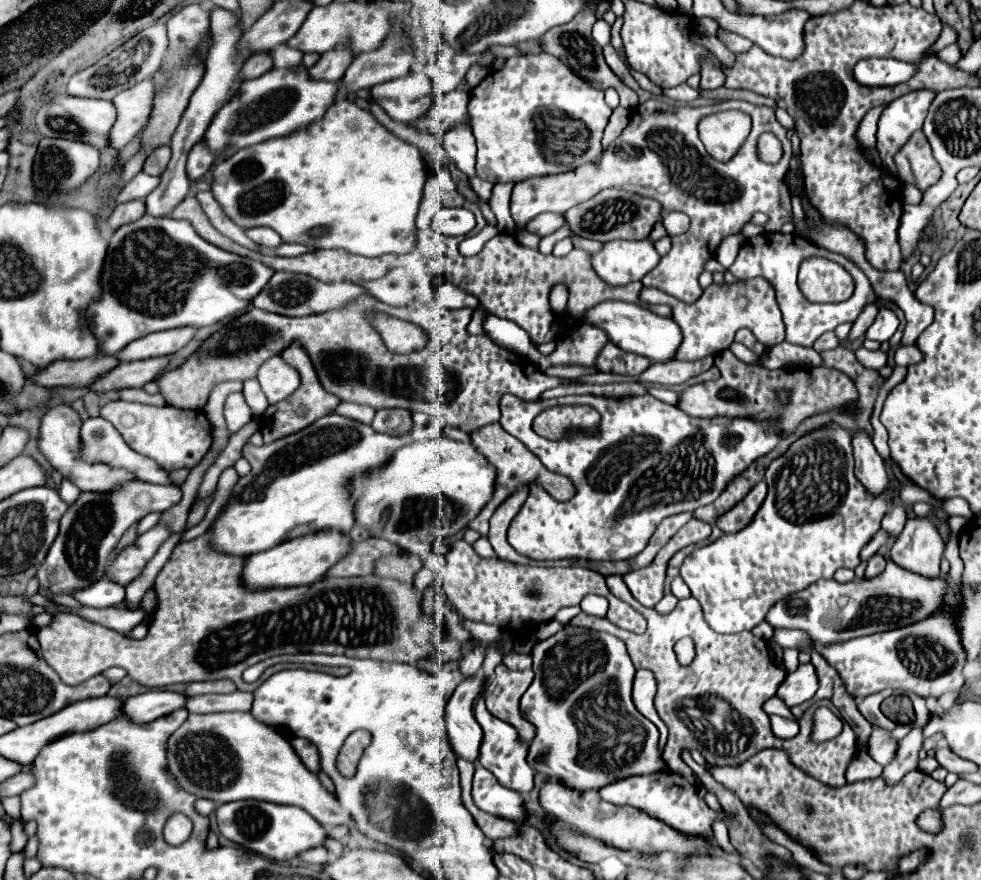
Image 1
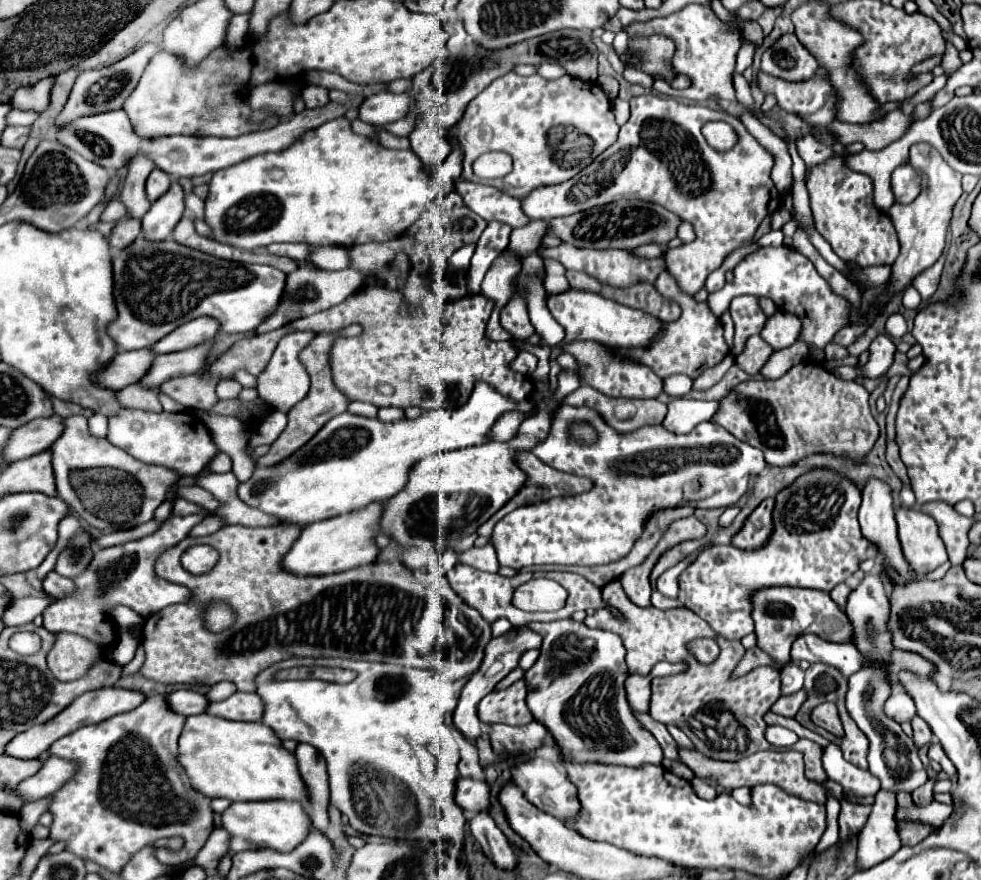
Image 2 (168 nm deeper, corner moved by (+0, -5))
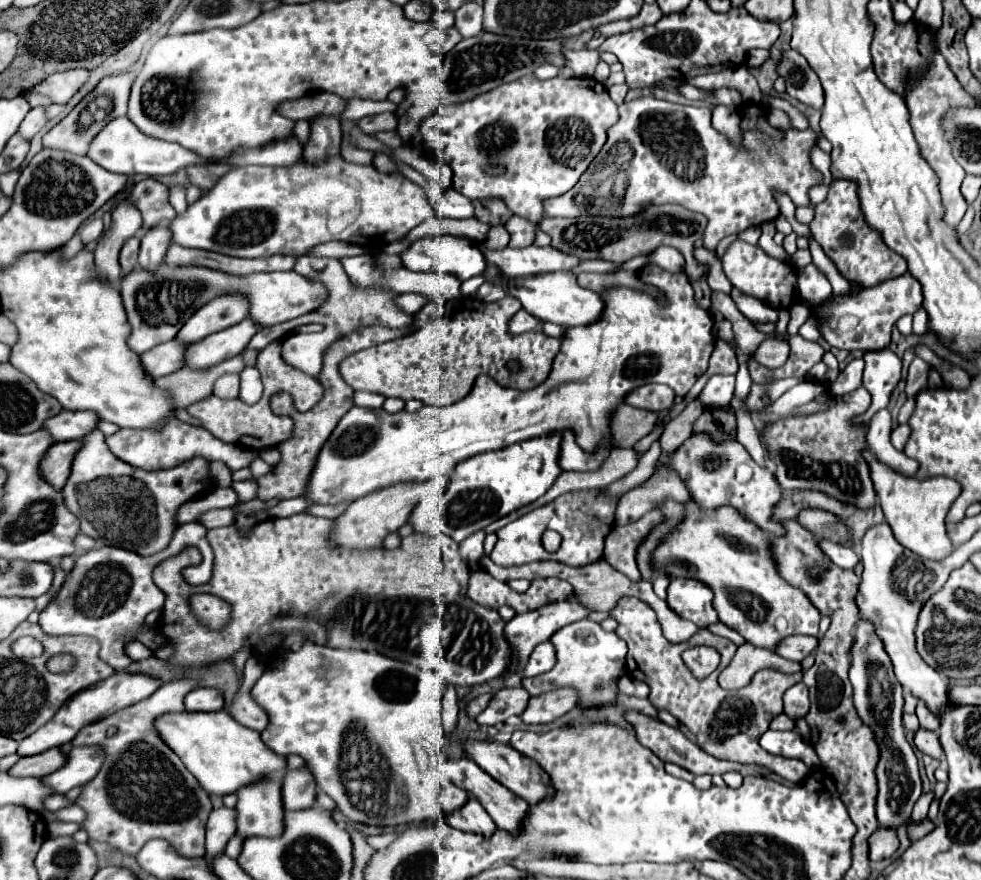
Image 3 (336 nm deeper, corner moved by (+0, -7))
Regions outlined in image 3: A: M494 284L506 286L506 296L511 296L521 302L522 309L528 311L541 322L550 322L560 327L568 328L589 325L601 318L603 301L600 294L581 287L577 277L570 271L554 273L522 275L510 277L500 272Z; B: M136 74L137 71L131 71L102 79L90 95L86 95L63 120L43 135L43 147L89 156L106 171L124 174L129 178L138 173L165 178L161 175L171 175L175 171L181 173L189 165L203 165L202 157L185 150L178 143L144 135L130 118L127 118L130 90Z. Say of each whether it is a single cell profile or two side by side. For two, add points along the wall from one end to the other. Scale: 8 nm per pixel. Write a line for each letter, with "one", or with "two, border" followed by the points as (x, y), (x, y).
A: one
B: two, border (126, 116), (113, 118), (89, 143), (87, 155)

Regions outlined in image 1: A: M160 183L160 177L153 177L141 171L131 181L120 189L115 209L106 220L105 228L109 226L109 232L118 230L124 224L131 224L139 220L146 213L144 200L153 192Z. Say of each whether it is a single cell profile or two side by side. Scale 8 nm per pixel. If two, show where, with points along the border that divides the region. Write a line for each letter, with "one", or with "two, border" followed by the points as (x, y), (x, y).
A: two, border (143, 201), (141, 199), (133, 199), (116, 204)

